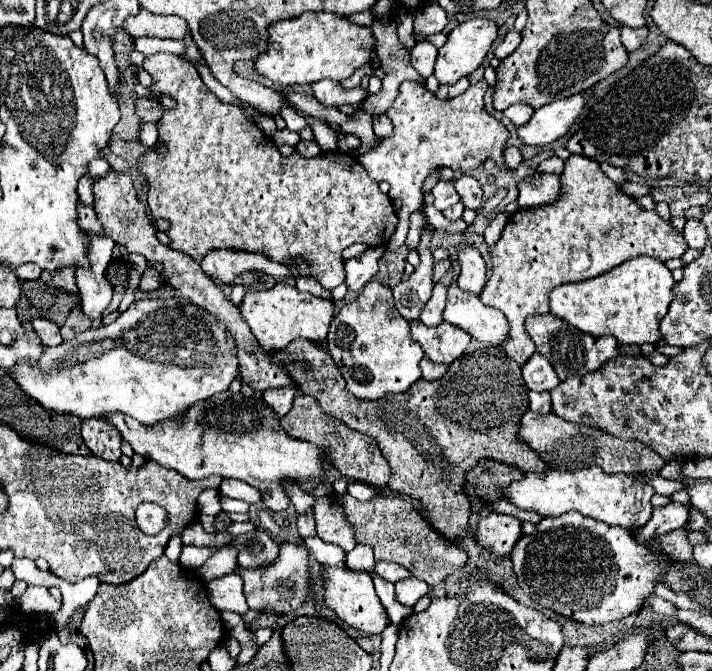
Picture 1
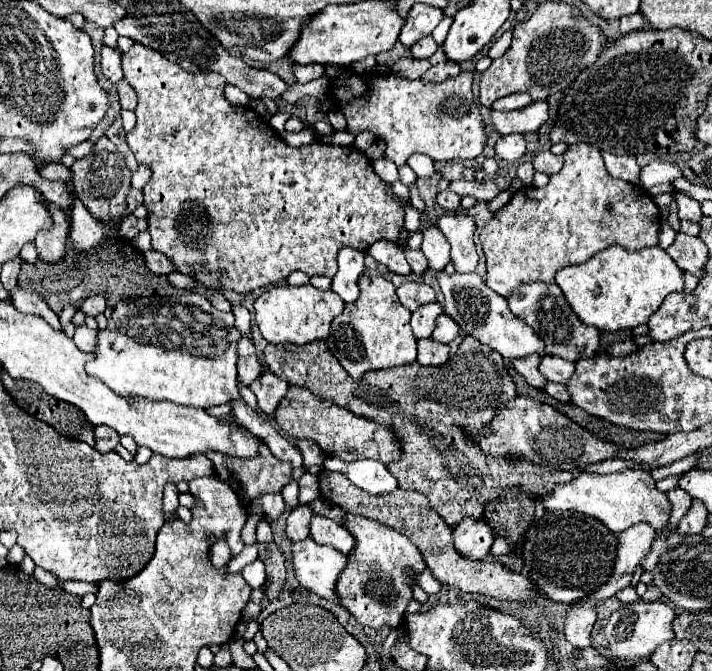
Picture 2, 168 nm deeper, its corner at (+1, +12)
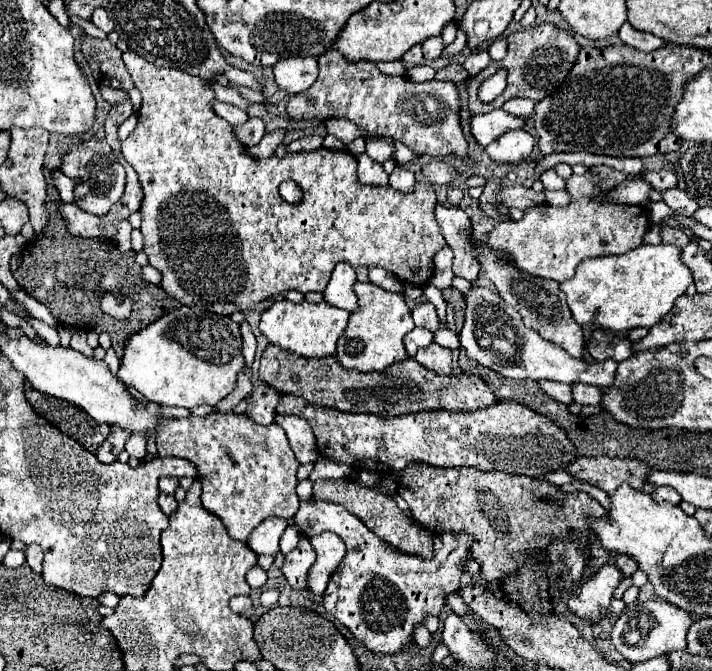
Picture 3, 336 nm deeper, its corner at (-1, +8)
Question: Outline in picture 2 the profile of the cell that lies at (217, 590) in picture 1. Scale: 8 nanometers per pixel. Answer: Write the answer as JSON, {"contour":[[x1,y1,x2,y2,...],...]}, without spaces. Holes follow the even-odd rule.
{"contour":[[250,544,246,546,234,560,230,560,230,572,242,572,242,568,250,562,254,562,258,558,258,544]]}

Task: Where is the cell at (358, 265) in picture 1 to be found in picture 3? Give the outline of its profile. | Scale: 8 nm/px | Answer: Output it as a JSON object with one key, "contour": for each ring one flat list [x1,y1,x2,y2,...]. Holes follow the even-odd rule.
{"contour":[[336,264,330,284,324,290,324,300,336,308,344,308,350,312,358,310,358,296,352,290,356,284,356,270,350,264]]}

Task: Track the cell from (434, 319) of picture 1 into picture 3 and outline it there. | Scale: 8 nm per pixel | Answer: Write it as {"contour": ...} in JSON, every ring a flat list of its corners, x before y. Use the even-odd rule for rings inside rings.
{"contour":[[414,328,408,336,404,336,404,344,410,356,416,356,418,348,430,346,432,340,434,340,434,334,428,328]]}

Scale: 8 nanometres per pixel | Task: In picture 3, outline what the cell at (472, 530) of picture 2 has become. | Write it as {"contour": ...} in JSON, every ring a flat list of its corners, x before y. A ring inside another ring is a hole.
{"contour":[[324,500,300,502,294,522,306,536,328,530,346,542,348,554,328,582,324,608,372,652,398,652,408,646,412,642,414,626,424,622,426,614,440,614,444,596,460,588,464,564,472,558,470,546,474,540,466,532,434,536,434,558,424,560,396,550,372,534,366,524,352,516,344,506]]}

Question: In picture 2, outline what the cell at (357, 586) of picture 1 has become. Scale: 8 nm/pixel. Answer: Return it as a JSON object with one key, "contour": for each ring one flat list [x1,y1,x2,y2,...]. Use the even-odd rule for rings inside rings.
{"contour":[[306,538,302,542,292,544,292,564,294,564,294,574,298,582,332,602,340,602,334,586,338,580,338,574,346,566,346,556,330,546,318,546,312,538]]}

